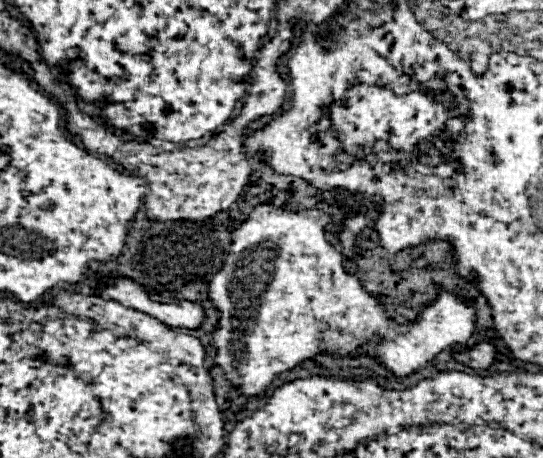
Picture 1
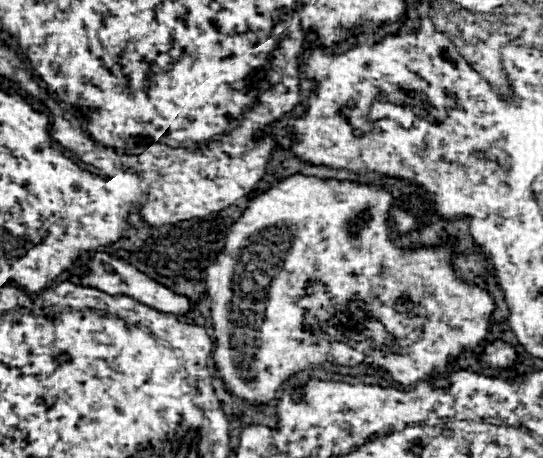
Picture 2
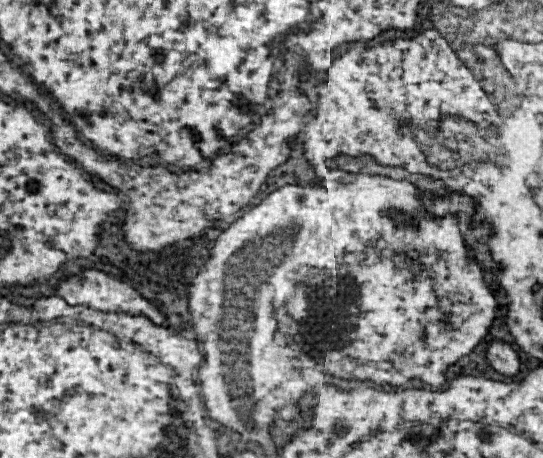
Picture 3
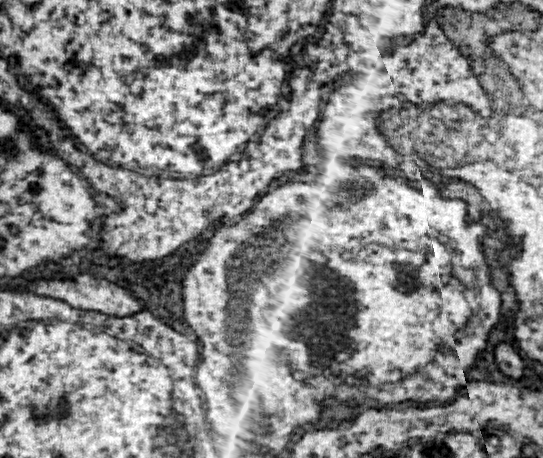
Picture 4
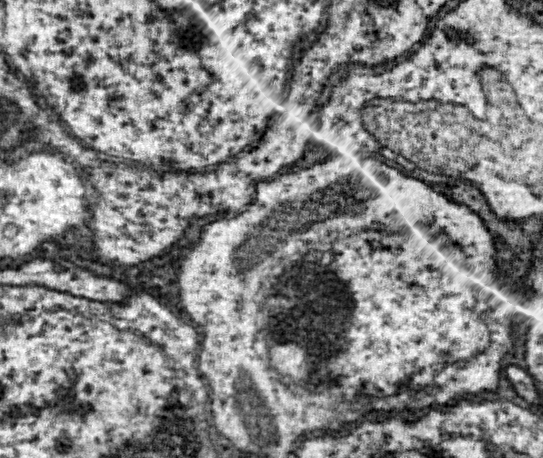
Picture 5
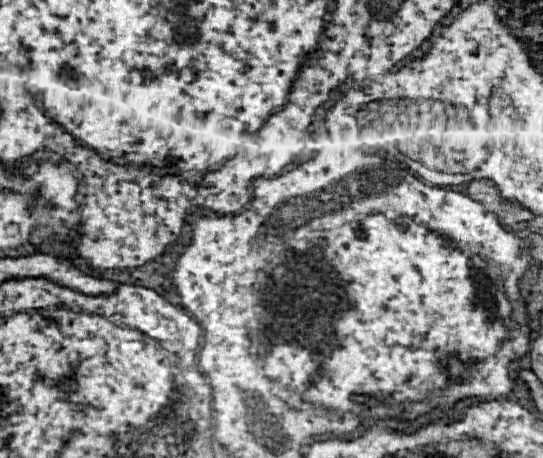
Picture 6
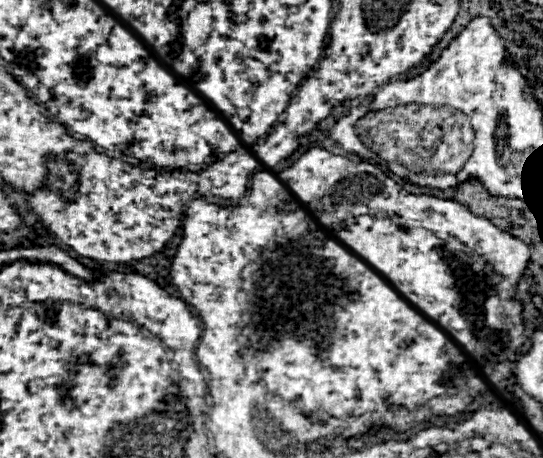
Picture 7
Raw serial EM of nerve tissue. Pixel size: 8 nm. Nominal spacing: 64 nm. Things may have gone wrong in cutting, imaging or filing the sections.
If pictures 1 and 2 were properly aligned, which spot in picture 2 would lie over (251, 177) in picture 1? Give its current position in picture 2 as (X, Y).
(258, 171)

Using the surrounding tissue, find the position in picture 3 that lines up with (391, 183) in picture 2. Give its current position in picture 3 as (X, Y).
(385, 179)

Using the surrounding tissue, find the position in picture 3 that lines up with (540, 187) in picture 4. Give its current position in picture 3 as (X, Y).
(542, 189)

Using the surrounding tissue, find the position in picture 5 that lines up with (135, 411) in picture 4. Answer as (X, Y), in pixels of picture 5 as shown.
(138, 402)

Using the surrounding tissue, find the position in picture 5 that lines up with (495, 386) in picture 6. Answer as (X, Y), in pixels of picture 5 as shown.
(493, 388)

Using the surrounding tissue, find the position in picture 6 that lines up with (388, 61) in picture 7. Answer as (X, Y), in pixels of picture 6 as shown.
(388, 54)

